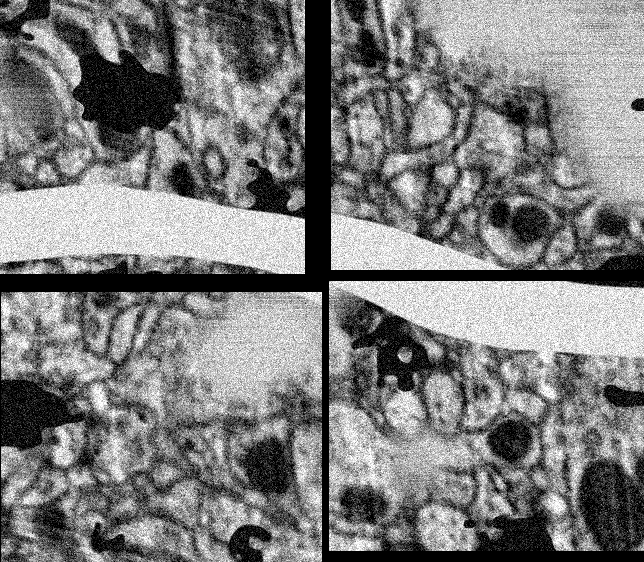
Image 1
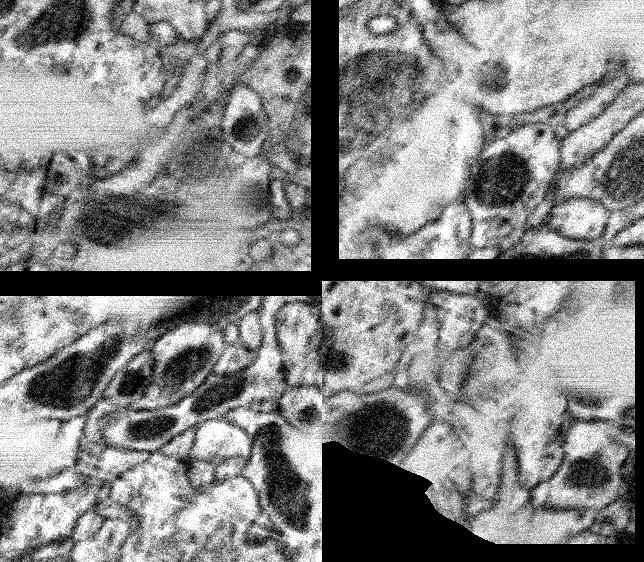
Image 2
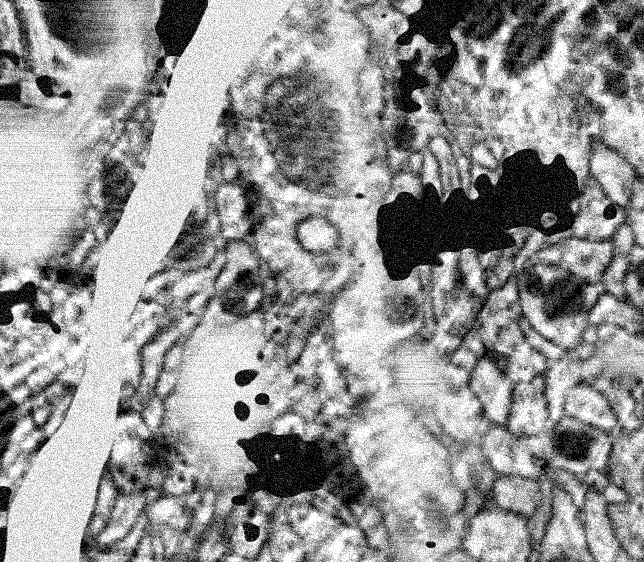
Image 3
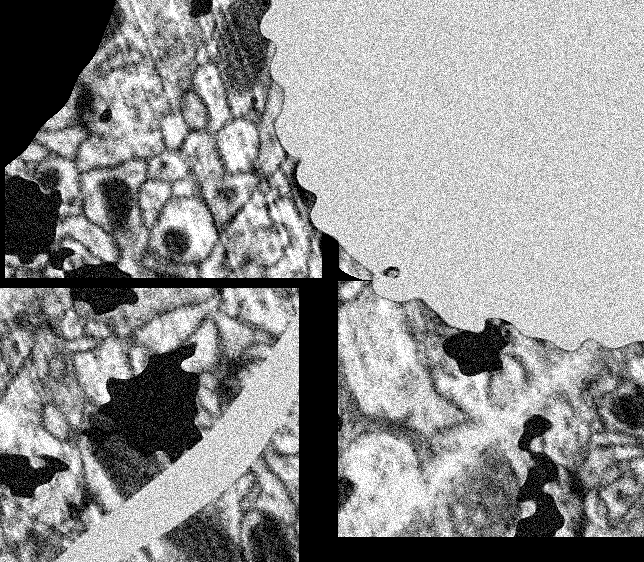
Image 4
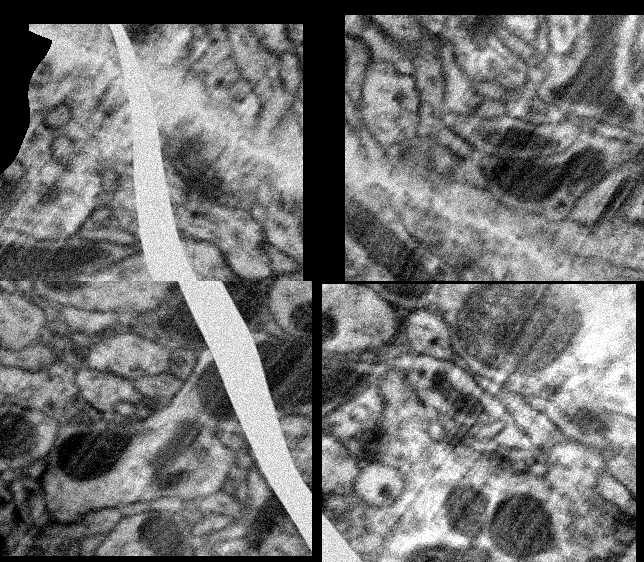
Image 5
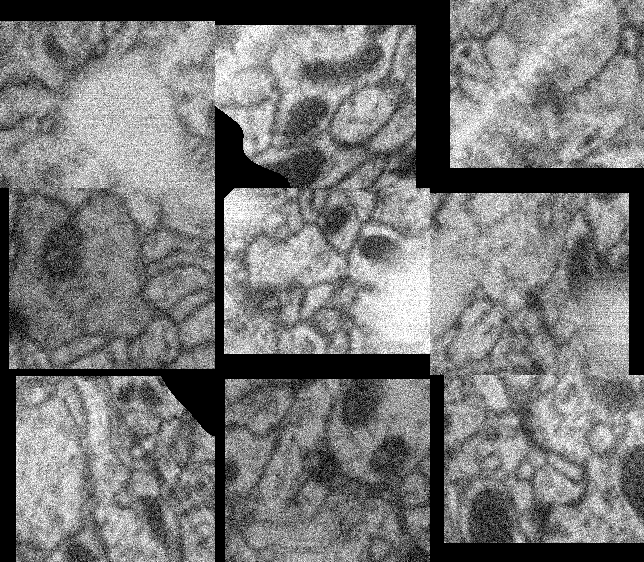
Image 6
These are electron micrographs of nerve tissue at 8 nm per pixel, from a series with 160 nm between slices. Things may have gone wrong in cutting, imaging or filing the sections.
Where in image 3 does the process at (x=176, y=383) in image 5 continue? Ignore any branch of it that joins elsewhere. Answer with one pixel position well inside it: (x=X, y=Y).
(x=490, y=385)

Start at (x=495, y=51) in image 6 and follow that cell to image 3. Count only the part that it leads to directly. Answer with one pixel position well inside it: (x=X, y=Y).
(x=587, y=404)

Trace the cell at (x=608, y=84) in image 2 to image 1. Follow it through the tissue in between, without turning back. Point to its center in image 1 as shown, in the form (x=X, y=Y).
(x=457, y=488)

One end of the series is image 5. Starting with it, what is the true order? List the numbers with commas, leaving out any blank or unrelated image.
5, 3, 1, 6, 4, 2

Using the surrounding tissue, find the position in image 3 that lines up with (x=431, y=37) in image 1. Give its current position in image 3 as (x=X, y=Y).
(x=471, y=88)

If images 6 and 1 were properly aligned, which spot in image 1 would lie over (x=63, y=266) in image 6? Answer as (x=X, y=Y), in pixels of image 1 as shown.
(x=212, y=385)

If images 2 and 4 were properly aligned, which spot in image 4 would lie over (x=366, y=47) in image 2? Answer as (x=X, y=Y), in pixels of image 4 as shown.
(x=518, y=468)

